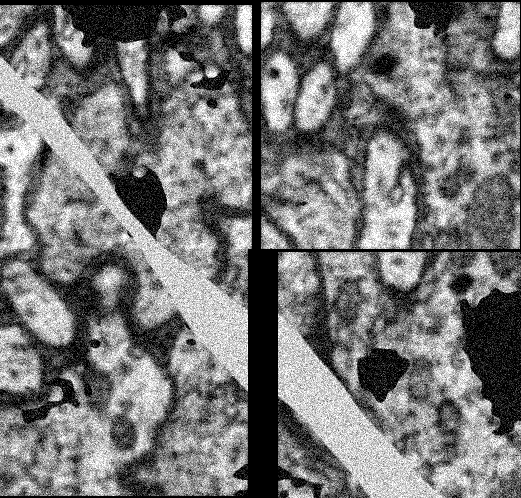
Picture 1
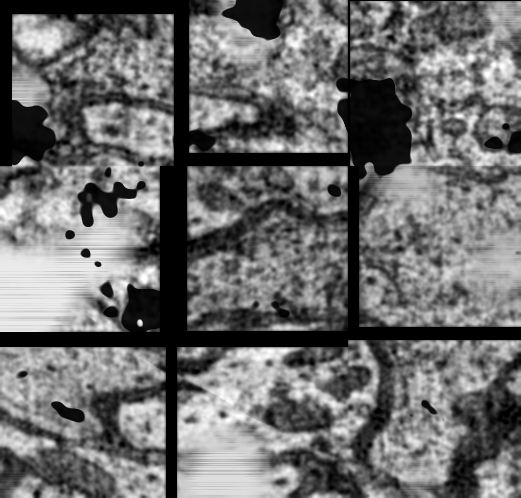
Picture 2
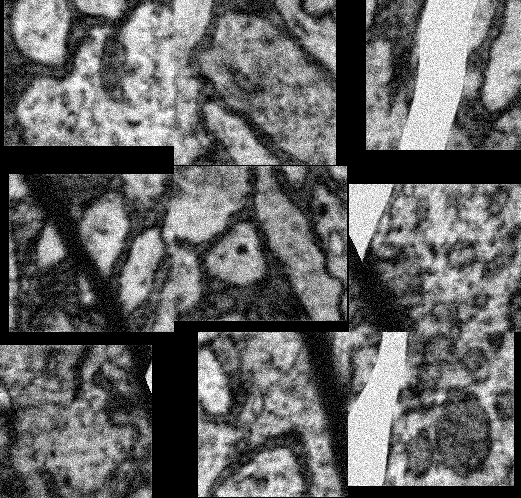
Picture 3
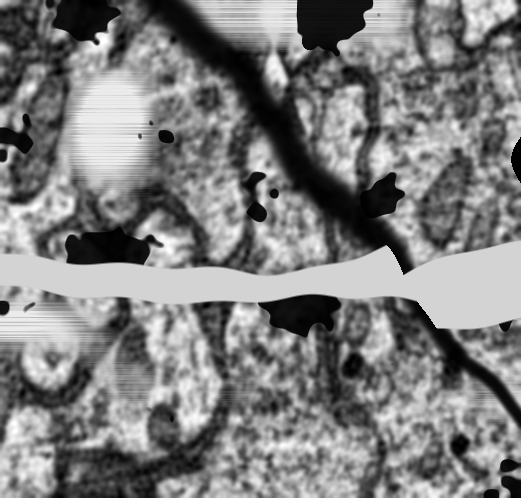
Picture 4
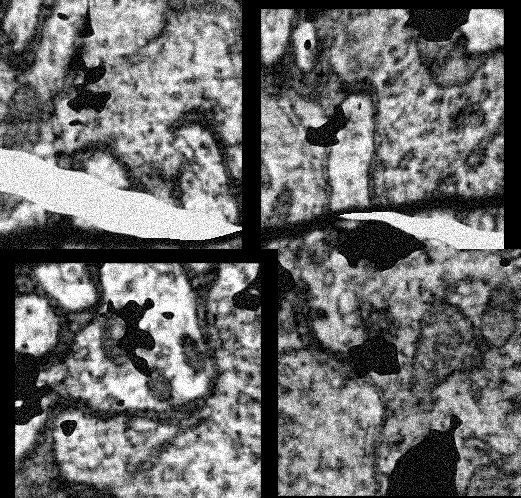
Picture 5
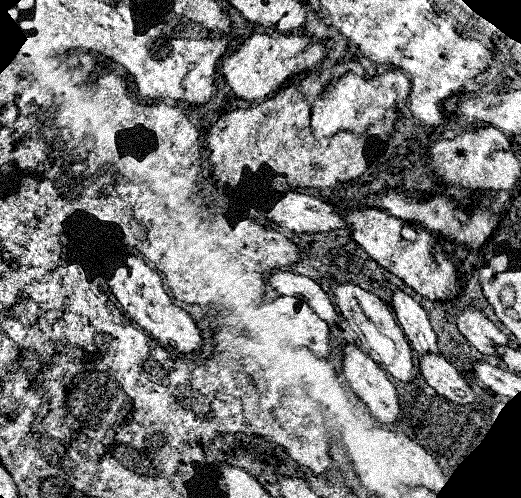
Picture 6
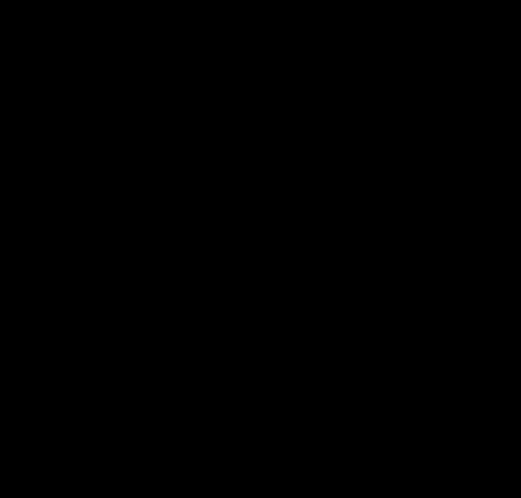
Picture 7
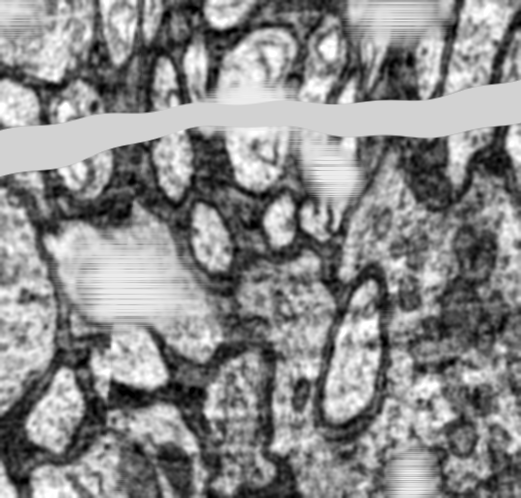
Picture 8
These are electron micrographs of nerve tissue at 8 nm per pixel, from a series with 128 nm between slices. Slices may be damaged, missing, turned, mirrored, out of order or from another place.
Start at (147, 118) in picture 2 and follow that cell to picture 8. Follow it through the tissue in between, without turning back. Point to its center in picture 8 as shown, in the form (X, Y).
(357, 348)

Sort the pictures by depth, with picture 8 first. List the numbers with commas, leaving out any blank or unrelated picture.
8, 6, 3, 1, 4, 5, 2

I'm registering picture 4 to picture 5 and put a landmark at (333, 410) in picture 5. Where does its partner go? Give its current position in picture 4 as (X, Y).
(331, 457)

